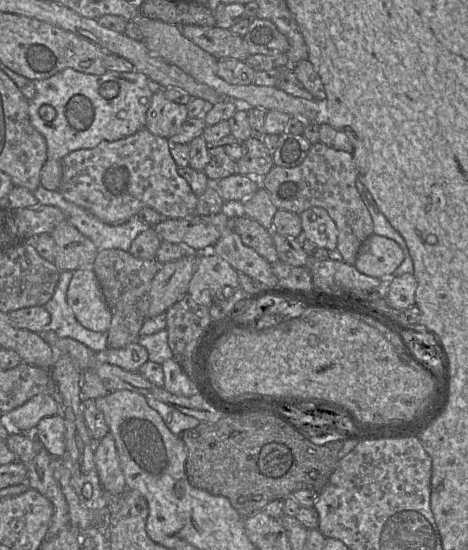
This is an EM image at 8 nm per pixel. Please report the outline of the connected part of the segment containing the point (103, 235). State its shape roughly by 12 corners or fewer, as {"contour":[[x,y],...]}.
{"contour":[[39,185],[39,204],[59,208],[98,252],[129,252],[148,228],[137,215],[120,225],[102,222]]}

